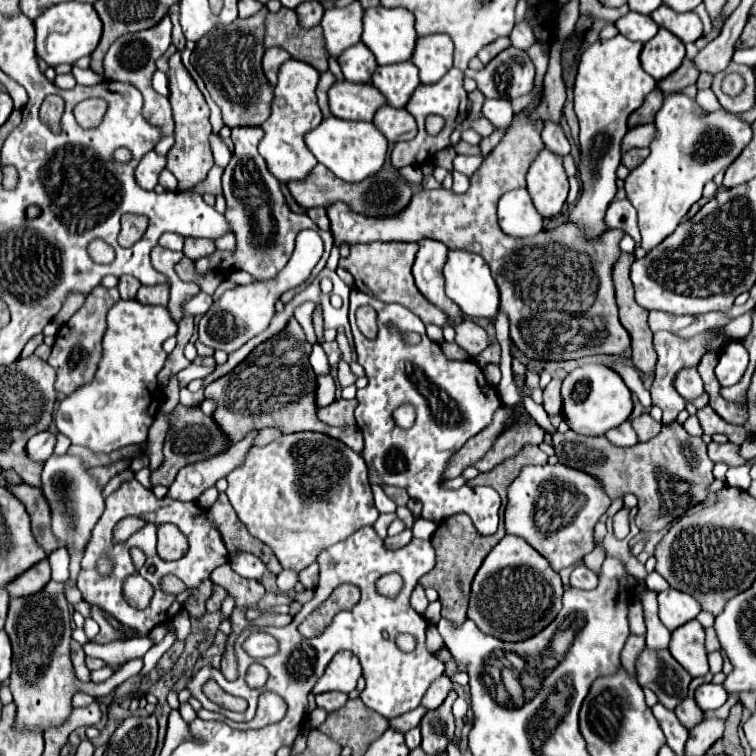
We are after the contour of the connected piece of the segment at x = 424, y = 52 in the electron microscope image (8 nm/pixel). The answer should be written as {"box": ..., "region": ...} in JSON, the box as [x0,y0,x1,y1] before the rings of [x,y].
{"box":[412,35,452,85],"region":[[[448,35],[418,37],[412,53],[412,63],[420,69],[420,81],[424,85],[440,81],[452,67],[452,39]]]}

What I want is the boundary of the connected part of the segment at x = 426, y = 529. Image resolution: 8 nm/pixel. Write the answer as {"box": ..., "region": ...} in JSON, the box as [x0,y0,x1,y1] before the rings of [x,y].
{"box":[412,517,436,539],"region":[[[420,517],[420,519],[414,523],[414,527],[412,527],[412,535],[414,535],[416,539],[430,539],[434,531],[436,531],[436,523],[434,523],[434,521],[426,521],[426,519],[422,519],[422,517]]]}

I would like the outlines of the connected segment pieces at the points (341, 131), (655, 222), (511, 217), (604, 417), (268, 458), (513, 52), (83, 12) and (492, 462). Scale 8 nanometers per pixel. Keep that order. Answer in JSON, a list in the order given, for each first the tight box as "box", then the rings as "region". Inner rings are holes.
[{"box":[304,117,388,183],"region":[[[338,117],[324,119],[316,129],[304,135],[304,141],[308,149],[314,153],[314,157],[346,183],[356,183],[378,173],[386,161],[388,151],[386,137],[372,123],[344,121]]]},{"box":[624,93,738,251],"region":[[[684,93],[666,95],[664,105],[656,113],[654,123],[656,123],[658,135],[656,135],[656,141],[652,141],[650,155],[640,167],[630,171],[630,175],[624,179],[626,197],[638,211],[638,227],[642,235],[640,245],[644,251],[650,251],[652,247],[660,245],[670,233],[674,233],[680,219],[702,197],[704,183],[710,181],[718,171],[724,171],[730,165],[730,161],[738,157],[734,149],[726,151],[726,157],[724,157],[724,149],[722,149],[712,159],[700,159],[696,155],[696,145],[702,143],[700,119],[704,121],[714,119],[716,123],[716,115],[714,117],[698,115],[690,119],[690,97],[686,97]]]},{"box":[498,189,542,237],"region":[[[514,189],[498,201],[498,221],[512,237],[532,237],[542,231],[542,215],[536,211],[526,189]]]},{"box":[562,365,632,435],"region":[[[582,365],[574,371],[570,371],[566,375],[566,379],[562,381],[562,409],[564,409],[564,419],[568,423],[568,427],[574,433],[580,435],[604,435],[608,429],[618,427],[620,423],[624,423],[630,413],[632,413],[632,397],[630,397],[630,389],[626,387],[626,383],[622,381],[622,377],[606,367],[606,365]]]},{"box":[226,433,378,571],"region":[[[290,433],[268,443],[266,447],[252,447],[244,463],[230,471],[226,481],[226,495],[238,519],[246,525],[250,535],[268,545],[276,553],[280,565],[290,571],[306,569],[316,561],[324,547],[346,539],[352,531],[358,531],[364,525],[374,525],[378,519],[378,509],[374,507],[374,497],[368,483],[366,461],[360,453],[324,433]]]},{"box":[466,47,534,99],"region":[[[516,47],[504,49],[482,71],[466,69],[466,77],[478,83],[486,99],[516,99],[528,95],[534,87],[534,65],[526,51]]]},{"box":[36,3,102,67],"region":[[[58,3],[52,5],[52,9],[46,9],[36,21],[36,55],[42,57],[50,67],[56,67],[60,63],[74,63],[76,59],[90,55],[102,35],[102,21],[94,7],[90,3]]]},{"box":[476,423,546,471],"region":[[[514,423],[500,439],[496,439],[496,447],[476,463],[480,471],[492,471],[496,465],[504,463],[506,459],[518,455],[518,451],[526,445],[540,445],[544,441],[546,431],[542,427],[524,427],[524,423]]]}]

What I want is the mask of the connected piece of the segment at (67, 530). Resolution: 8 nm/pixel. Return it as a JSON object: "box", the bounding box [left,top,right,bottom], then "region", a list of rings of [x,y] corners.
{"box":[42,455,104,551],"region":[[[52,455],[46,463],[44,463],[44,471],[42,471],[42,495],[50,505],[50,513],[52,513],[52,533],[58,541],[64,543],[64,549],[74,549],[74,551],[82,551],[86,549],[88,541],[90,541],[90,533],[96,525],[96,521],[100,519],[100,515],[104,513],[104,497],[102,497],[102,487],[98,483],[96,477],[92,477],[88,473],[88,469],[84,467],[82,459],[76,455]]]}

